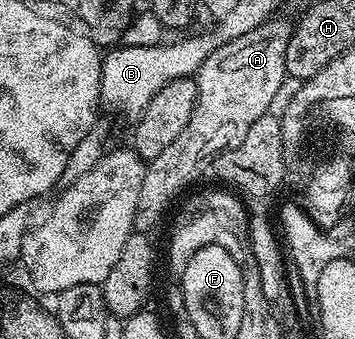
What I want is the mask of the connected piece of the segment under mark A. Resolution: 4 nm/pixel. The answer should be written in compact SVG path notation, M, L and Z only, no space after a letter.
M272 16L253 31L222 44L202 60L202 68L194 76L196 80L196 103L194 112L190 112L190 120L186 120L186 128L178 132L174 144L170 144L159 156L154 156L145 168L145 179L138 195L135 229L140 232L151 231L151 226L168 210L168 205L203 172L211 167L222 151L229 146L236 146L250 132L250 124L258 120L258 116L269 113L273 109L272 101L280 94L286 83L284 73L284 53L286 44L292 35L293 23L280 16Z

